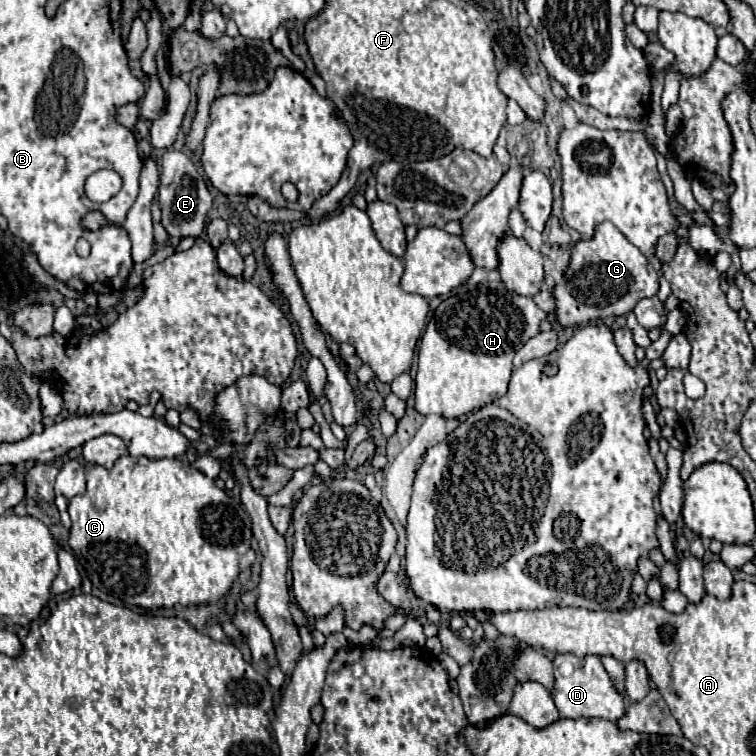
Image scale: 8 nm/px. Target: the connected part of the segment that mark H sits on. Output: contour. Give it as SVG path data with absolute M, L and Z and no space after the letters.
M462 285L448 299L444 299L434 311L418 349L418 371L416 371L416 393L414 407L422 415L442 415L442 417L460 417L470 411L476 411L494 399L500 399L508 391L512 375L514 353L530 339L540 333L540 323L548 317L532 297L522 297L516 293L500 289L490 289L486 285L468 287Z

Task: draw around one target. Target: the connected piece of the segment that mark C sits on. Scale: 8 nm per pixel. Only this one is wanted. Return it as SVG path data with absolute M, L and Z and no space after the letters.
M122 455L112 469L106 469L106 467L100 467L100 465L92 465L86 471L86 481L88 481L86 493L76 495L68 503L68 513L72 520L69 546L74 551L74 555L78 557L80 565L86 569L86 573L88 573L88 577L90 577L94 587L98 587L102 593L108 593L108 595L120 599L124 605L142 607L142 609L158 609L158 607L174 607L174 605L188 607L188 605L194 605L194 603L206 605L206 603L216 603L222 595L228 593L228 589L232 587L234 579L238 577L238 559L240 559L242 553L246 553L250 549L252 531L250 531L248 517L246 517L246 521L242 521L242 511L240 509L236 511L234 501L228 497L226 491L218 489L212 479L208 479L204 473L200 473L196 467L192 467L184 459L150 461L148 457Z

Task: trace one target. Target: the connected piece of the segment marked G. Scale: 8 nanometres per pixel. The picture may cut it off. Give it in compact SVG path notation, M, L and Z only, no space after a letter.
M612 223L596 227L592 239L582 239L572 247L572 261L566 277L554 287L556 321L560 325L582 325L610 315L618 317L634 309L644 297L658 293L658 273L650 261Z

